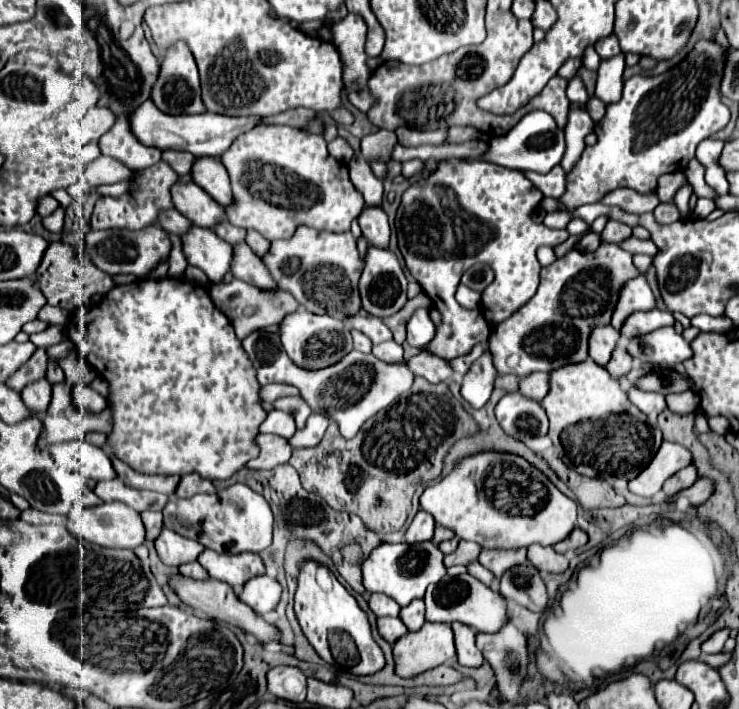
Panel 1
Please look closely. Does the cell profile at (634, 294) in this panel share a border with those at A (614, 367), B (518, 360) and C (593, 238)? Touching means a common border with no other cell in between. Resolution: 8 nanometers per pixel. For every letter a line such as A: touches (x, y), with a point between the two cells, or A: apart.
A: apart
B: touches (619, 296)
C: apart

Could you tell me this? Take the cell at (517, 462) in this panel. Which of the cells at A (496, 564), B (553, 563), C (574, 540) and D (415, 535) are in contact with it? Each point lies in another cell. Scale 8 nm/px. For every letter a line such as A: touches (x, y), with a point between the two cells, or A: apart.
A: touches (505, 548)
B: touches (540, 544)
C: touches (565, 537)
D: touches (430, 513)

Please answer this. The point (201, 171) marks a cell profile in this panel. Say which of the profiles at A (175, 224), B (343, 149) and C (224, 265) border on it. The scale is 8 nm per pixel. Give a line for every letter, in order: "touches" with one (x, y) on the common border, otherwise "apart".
A: apart
B: apart
C: apart

